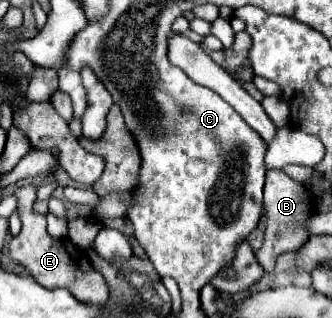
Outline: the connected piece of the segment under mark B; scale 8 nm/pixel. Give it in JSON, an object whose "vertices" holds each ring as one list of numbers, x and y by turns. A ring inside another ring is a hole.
{"vertices":[[268,170,264,184,264,210,266,210,266,234,264,244,258,250,258,260,264,262,266,270,272,270,274,256,283,252,296,252,309,238,308,230,304,228,304,220,312,216,316,210,312,202,308,202,308,192,300,182,294,182,282,170],[270,250,276,250,270,254],[266,252,266,254,264,254]]}

